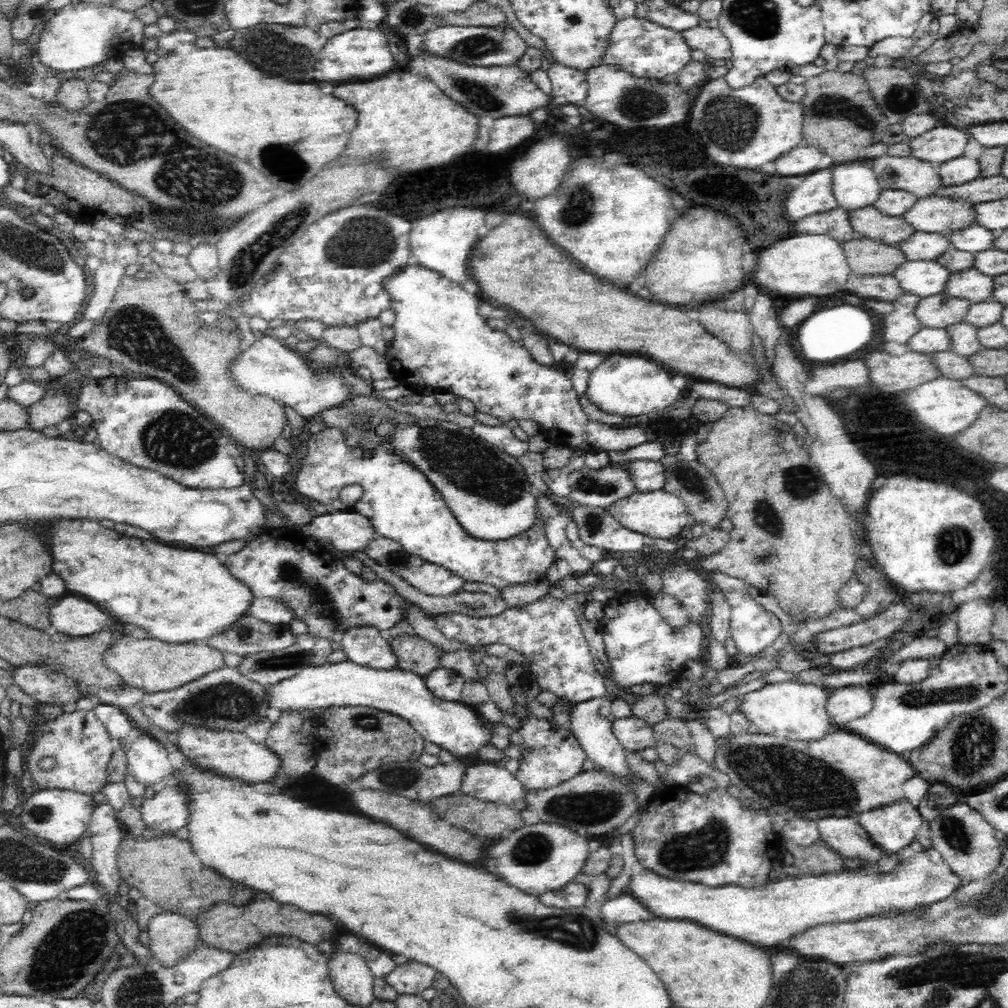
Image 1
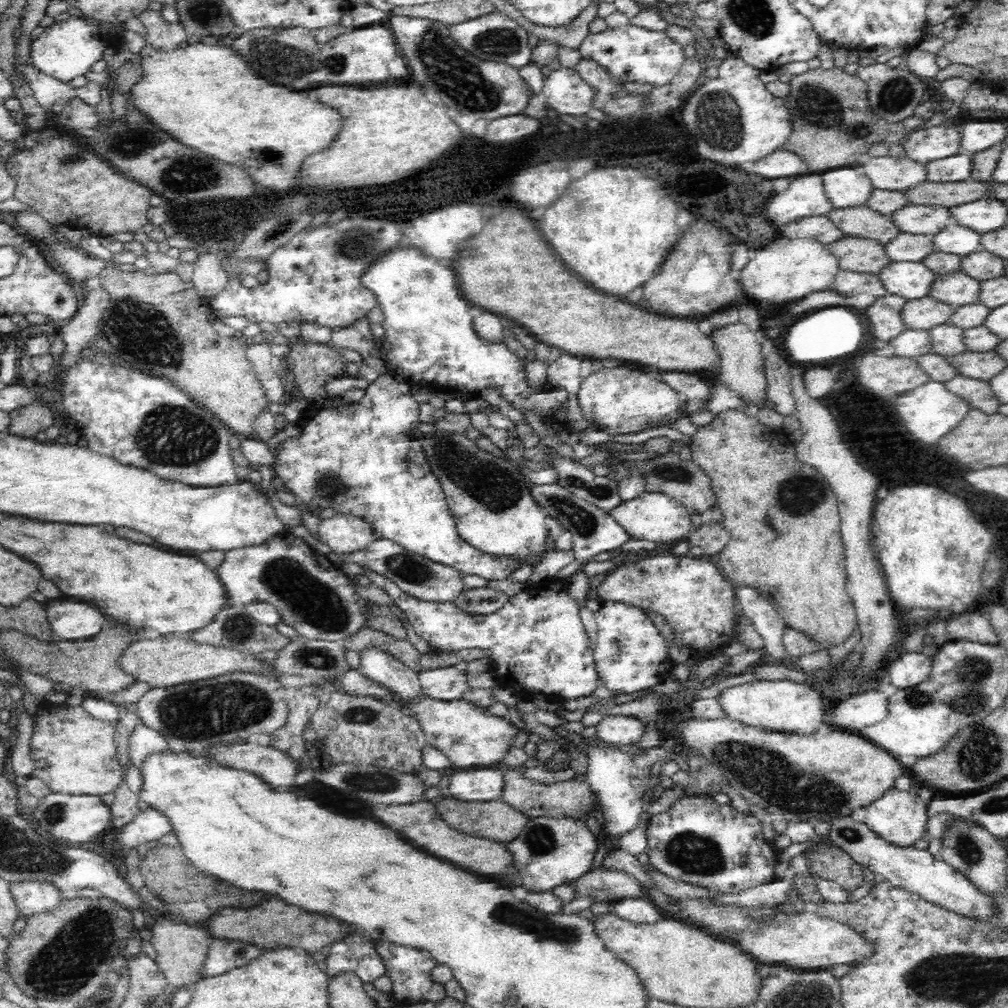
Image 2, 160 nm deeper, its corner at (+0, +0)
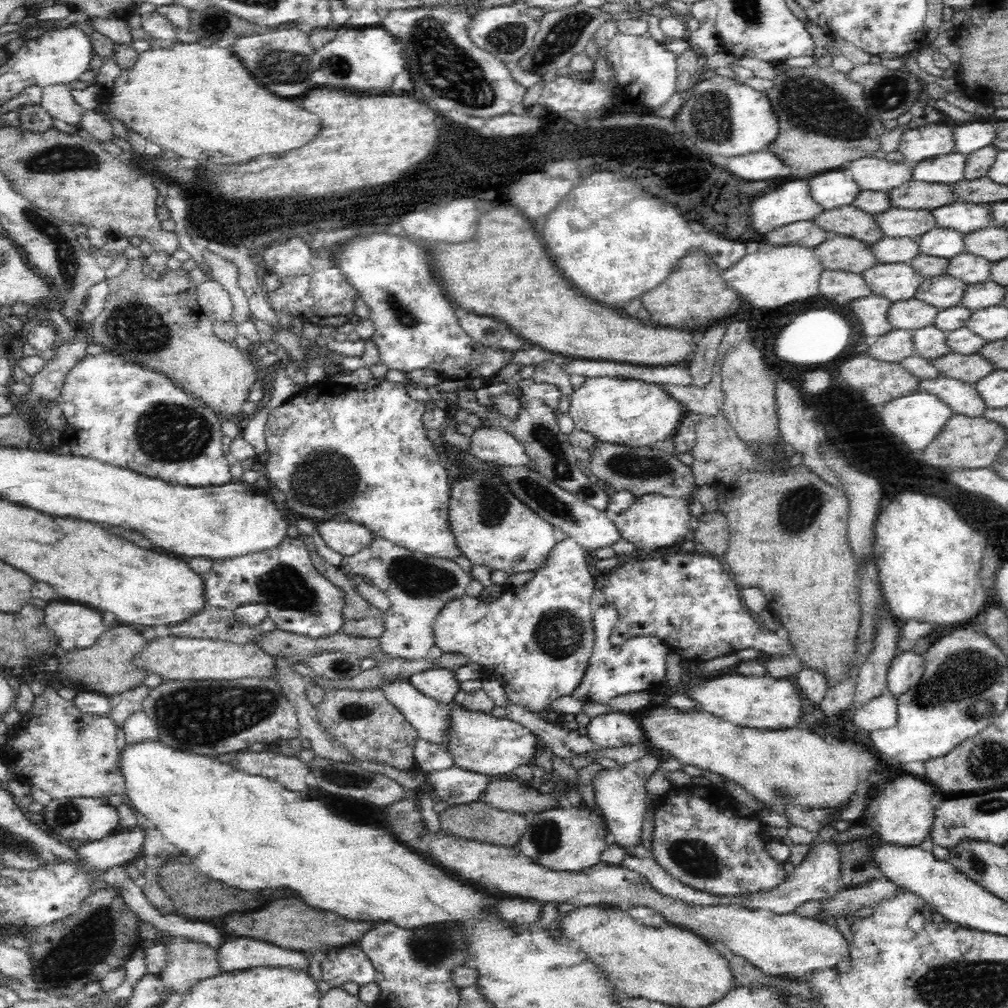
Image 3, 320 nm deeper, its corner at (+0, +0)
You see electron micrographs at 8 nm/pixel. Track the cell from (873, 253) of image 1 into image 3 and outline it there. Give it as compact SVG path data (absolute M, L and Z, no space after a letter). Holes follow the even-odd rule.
M836 234L814 247L814 255L827 269L852 274L864 273L880 264L867 242Z

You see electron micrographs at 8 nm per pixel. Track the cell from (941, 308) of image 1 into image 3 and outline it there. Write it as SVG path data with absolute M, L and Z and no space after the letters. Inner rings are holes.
M914 297L910 300L893 302L888 308L888 321L894 329L915 331L934 325L939 310Z

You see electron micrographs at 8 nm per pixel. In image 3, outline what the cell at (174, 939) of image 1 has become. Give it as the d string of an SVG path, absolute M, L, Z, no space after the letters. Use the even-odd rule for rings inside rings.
M166 934L161 935L159 941L166 951L167 963L159 973L166 983L167 993L182 996L199 980L221 972L217 951L206 941L191 941Z

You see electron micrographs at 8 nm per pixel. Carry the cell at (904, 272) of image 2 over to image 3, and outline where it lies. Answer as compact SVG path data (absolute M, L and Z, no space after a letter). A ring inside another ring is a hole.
M910 262L880 263L862 274L872 293L886 297L892 302L916 297L918 287L925 280Z

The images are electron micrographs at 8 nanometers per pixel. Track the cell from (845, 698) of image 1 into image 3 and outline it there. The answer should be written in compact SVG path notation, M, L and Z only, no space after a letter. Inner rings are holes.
M882 693L870 697L857 709L854 709L848 722L860 730L873 731L891 727L897 719L896 696Z

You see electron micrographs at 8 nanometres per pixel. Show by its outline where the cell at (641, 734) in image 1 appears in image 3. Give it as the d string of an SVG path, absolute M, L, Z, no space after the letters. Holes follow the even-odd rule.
M614 710L592 718L587 735L602 748L623 748L644 740L640 722L626 712Z

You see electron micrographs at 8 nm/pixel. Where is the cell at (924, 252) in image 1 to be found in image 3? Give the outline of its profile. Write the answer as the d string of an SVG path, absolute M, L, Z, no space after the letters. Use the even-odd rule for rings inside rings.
M884 237L872 245L880 263L908 263L920 254L920 237Z

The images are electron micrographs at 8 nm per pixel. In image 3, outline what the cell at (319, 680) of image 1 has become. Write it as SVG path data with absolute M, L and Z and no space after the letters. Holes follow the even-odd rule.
M451 703L447 708L449 725L445 728L444 746L453 757L457 768L486 773L491 777L510 776L515 766L535 760L536 753L543 743L522 724L509 718L498 718L491 712L467 709Z

